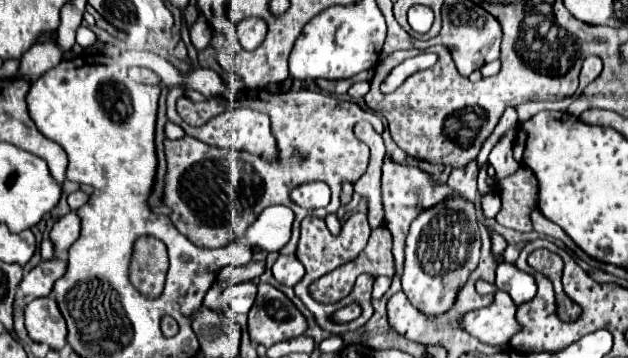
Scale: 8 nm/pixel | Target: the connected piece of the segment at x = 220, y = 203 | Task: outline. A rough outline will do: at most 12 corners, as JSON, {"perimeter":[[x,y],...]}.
{"perimeter":[[308,89],[250,93],[278,159],[164,141],[164,205],[200,247],[242,237],[290,189],[340,183],[366,171],[358,103]]}

